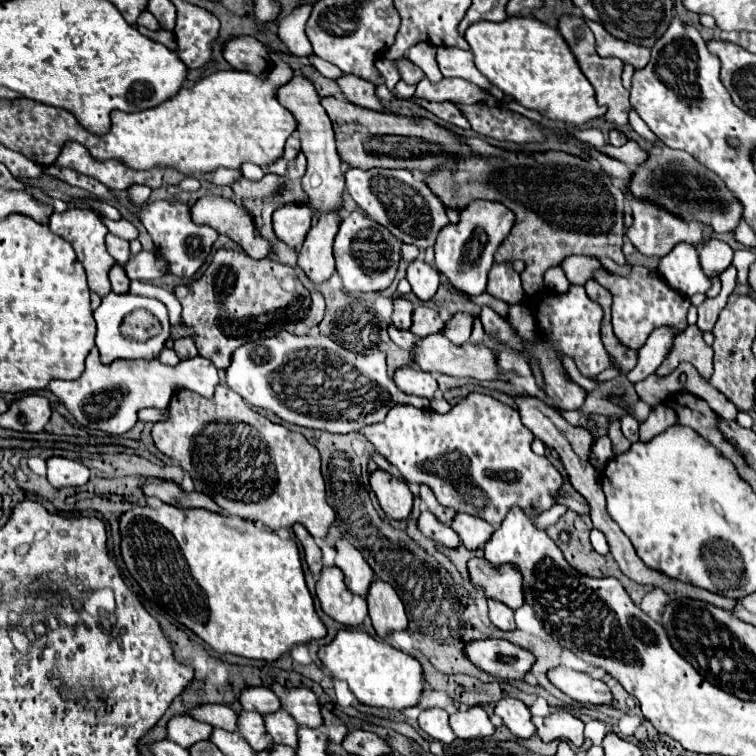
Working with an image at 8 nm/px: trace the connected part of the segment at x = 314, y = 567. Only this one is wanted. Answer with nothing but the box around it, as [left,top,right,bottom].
[293,524,321,580]

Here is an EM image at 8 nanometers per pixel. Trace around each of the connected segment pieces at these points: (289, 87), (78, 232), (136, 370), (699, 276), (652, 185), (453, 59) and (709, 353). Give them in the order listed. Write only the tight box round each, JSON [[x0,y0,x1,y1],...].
[[277,74,345,212],[49,210,115,296],[49,348,219,436],[659,244,711,296],[627,146,743,234],[435,46,505,102],[655,326,713,380]]

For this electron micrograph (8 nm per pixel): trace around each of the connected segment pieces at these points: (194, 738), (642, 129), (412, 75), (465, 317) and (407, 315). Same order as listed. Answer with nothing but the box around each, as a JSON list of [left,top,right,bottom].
[[167,716,213,748],[629,108,657,142],[397,58,425,84],[443,314,475,344],[393,296,413,330]]

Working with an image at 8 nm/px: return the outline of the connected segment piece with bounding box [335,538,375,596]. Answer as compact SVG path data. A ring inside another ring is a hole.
M339 538L335 542L335 550L337 550L337 558L335 558L335 566L343 570L345 574L345 584L353 594L365 596L369 584L373 582L375 574L369 568L369 564L365 562L365 558L361 556L361 552L345 538Z

